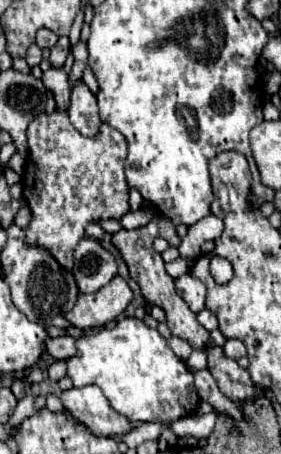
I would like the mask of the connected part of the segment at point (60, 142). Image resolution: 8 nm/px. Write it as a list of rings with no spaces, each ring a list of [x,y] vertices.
[[[66,110],[36,116],[28,126],[28,154],[22,172],[22,196],[32,212],[32,220],[24,230],[28,246],[44,246],[66,270],[72,270],[72,252],[86,236],[86,226],[98,220],[120,220],[128,212],[128,184],[124,178],[124,162],[128,154],[126,138],[108,126],[100,124],[96,136],[82,136],[70,122]]]

